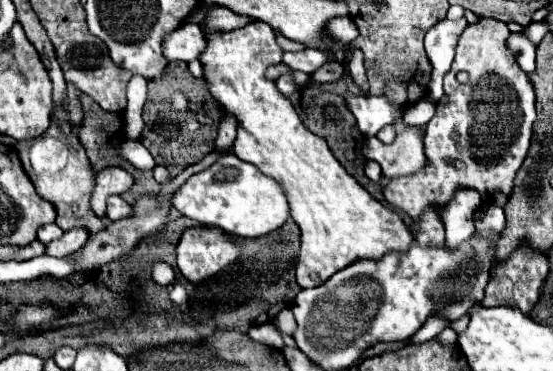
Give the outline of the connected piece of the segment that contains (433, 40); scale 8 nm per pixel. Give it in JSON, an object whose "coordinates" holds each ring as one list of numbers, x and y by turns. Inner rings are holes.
{"coordinates":[[464,17,456,19,456,21,440,21,440,23,434,25,434,35,430,35,430,31,426,33,424,47,426,47,428,59,434,67,428,97,434,103,440,101,440,97,442,97,442,77,450,69,458,37,460,37,460,33,464,31,466,25,468,25,468,21]]}

